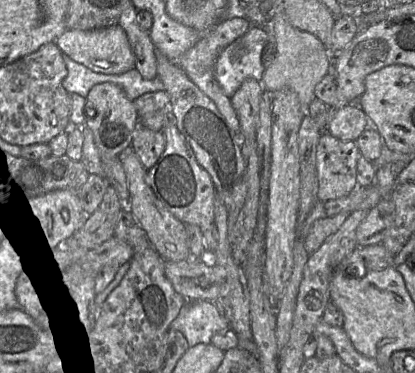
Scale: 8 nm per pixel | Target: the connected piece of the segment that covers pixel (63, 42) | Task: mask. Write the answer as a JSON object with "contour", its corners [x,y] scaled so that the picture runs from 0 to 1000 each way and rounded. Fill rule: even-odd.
{"contour":[[[287,67],[229,80],[157,80],[133,110],[152,145],[231,196],[284,201],[325,182],[325,153],[304,86]]]}

